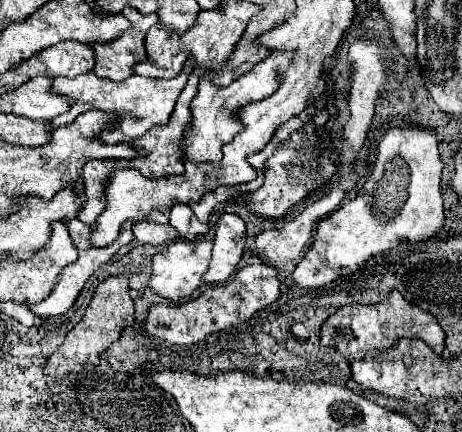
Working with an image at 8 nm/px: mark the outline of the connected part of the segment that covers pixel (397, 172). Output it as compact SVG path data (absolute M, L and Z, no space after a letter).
M419 127L387 129L387 133L379 143L379 153L377 153L375 171L371 179L365 183L363 191L355 199L339 207L331 217L327 217L327 221L321 221L321 225L315 231L313 243L305 251L305 257L297 263L295 271L291 273L293 281L301 289L319 289L341 277L355 275L355 269L365 269L365 265L375 255L391 251L399 243L419 243L435 237L445 225L445 209L441 197L441 171L443 171L443 161L439 157L437 139L431 131Z

